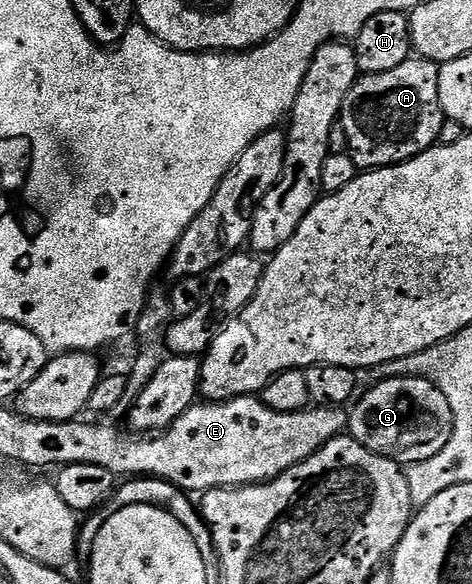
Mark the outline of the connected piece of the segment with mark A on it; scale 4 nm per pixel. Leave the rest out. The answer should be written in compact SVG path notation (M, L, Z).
M412 56L392 72L362 74L342 105L340 124L348 136L348 153L359 171L397 166L423 154L440 136L444 115L440 108L439 63Z

